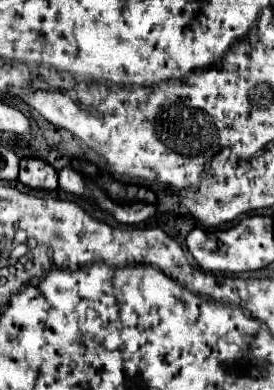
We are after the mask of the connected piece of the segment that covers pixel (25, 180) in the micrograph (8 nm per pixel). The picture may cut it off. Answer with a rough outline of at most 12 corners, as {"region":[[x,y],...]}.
{"region":[[21,160],[19,182],[57,190],[57,172],[43,160]]}

